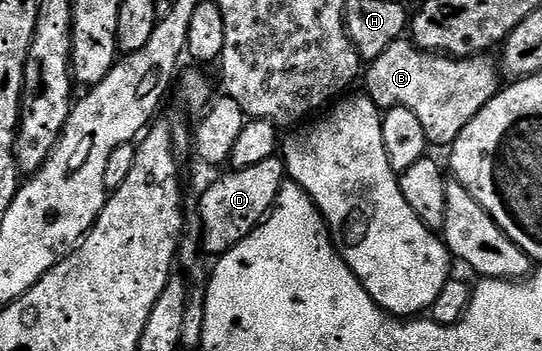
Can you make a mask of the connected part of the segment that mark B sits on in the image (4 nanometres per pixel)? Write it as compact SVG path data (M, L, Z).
M401 39L390 43L378 59L367 66L362 77L366 95L377 109L387 111L396 107L406 107L414 111L426 131L429 146L444 145L450 147L458 135L490 103L494 94L502 88L501 70L491 61L491 56L450 57L439 53L427 53L411 40Z

